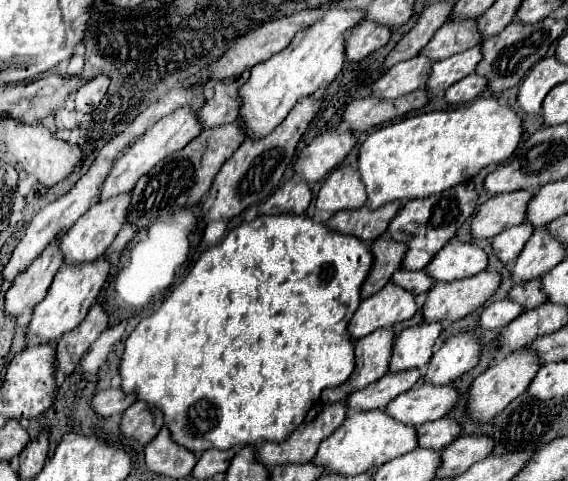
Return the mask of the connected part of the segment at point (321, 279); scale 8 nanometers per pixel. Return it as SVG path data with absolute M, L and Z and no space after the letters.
M302 213L302 215L258 215L254 221L242 223L242 225L238 225L238 227L234 227L234 229L218 243L218 247L216 247L216 245L214 245L214 247L208 247L208 249L200 255L200 259L194 263L194 267L192 267L192 271L188 273L188 277L172 291L172 295L166 299L166 303L164 303L152 317L148 317L148 319L144 319L142 323L138 323L136 329L130 333L130 337L126 339L126 351L124 351L122 361L120 361L122 389L124 389L126 393L132 393L132 391L136 391L136 387L138 387L138 399L140 399L140 401L146 401L148 405L158 407L158 409L164 413L164 423L166 423L166 427L170 429L174 441L180 443L182 447L194 451L194 453L200 453L200 451L206 451L206 449L230 449L230 447L238 447L238 445L242 447L242 445L256 443L256 441L260 441L260 439L264 439L264 441L284 441L284 439L304 421L308 409L318 401L322 389L342 385L342 383L352 375L352 369L354 369L354 339L348 335L348 321L352 319L354 311L358 309L358 305L360 305L360 301L362 301L362 299L360 299L360 285L366 281L366 277L368 277L370 269L372 269L372 263L374 263L372 251L370 251L370 247L368 247L364 241L356 239L354 235L342 235L342 233L338 233L338 231L332 231L332 229L328 229L324 223L316 223L316 221L314 221L312 217L308 217L306 213Z

